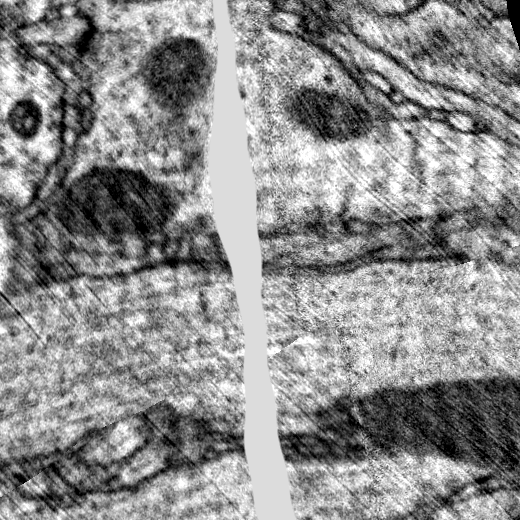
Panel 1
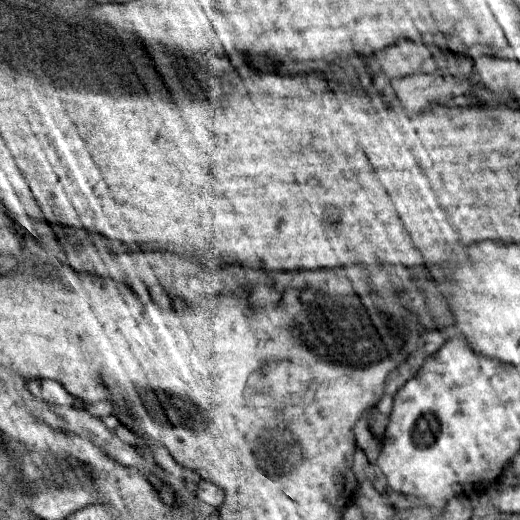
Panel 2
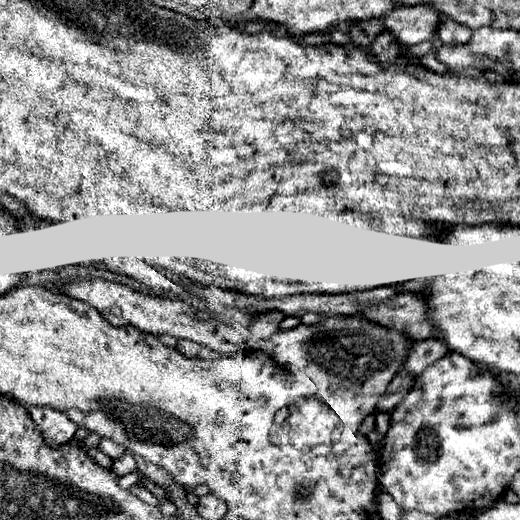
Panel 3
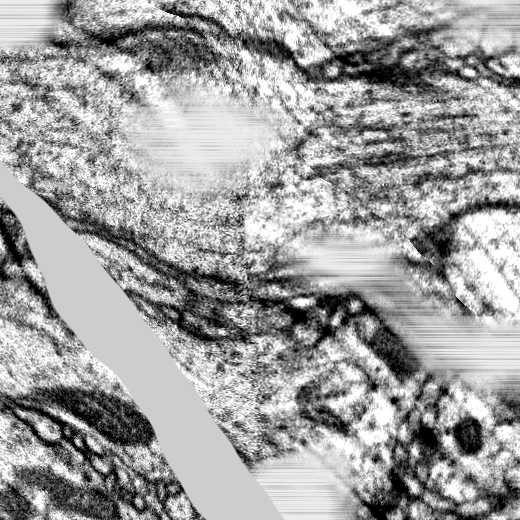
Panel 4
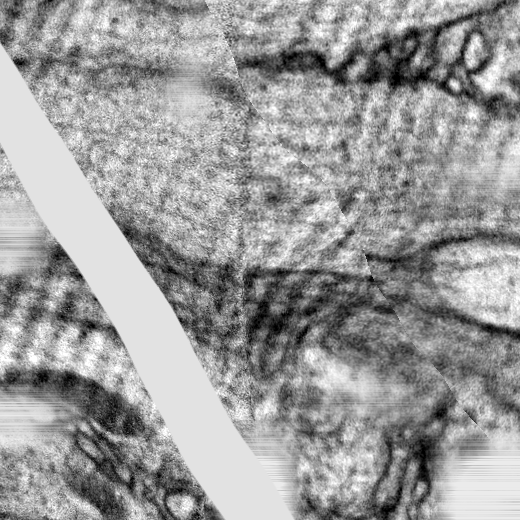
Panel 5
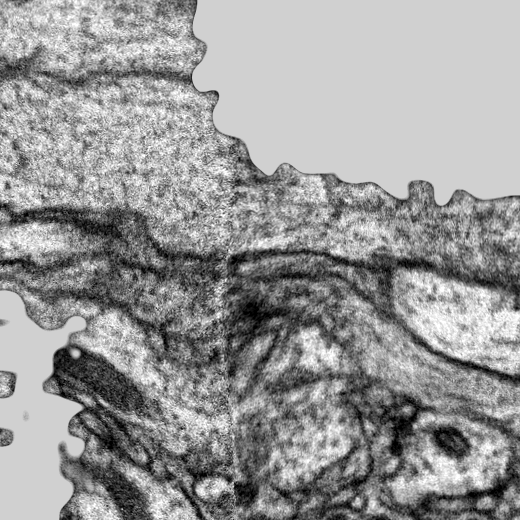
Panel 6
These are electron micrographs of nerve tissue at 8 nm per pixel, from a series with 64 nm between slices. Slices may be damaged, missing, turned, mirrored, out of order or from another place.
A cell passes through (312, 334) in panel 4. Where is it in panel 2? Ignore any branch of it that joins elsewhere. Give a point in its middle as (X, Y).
(267, 295)

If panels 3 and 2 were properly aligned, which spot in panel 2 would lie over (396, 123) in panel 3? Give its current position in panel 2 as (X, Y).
(398, 157)

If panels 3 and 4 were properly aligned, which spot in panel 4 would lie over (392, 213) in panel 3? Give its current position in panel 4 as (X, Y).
(432, 212)

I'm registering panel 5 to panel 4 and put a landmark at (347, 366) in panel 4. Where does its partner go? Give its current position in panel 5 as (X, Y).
(314, 372)

